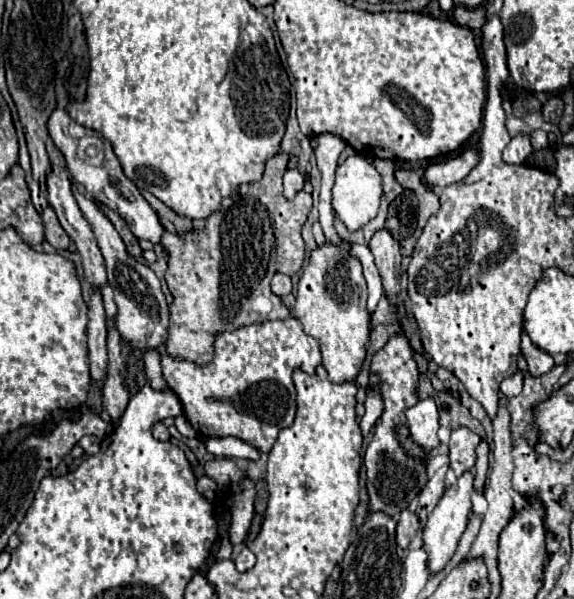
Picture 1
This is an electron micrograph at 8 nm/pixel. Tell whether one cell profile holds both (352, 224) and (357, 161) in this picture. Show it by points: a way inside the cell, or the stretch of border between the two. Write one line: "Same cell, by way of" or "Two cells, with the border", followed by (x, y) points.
Same cell, by way of (365, 193)

